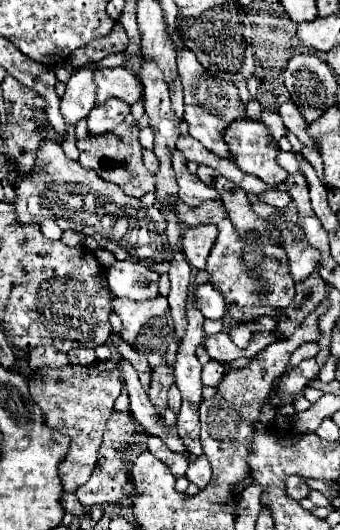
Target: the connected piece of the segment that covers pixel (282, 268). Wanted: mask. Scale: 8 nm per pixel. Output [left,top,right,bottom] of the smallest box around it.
[176,200,294,322]

